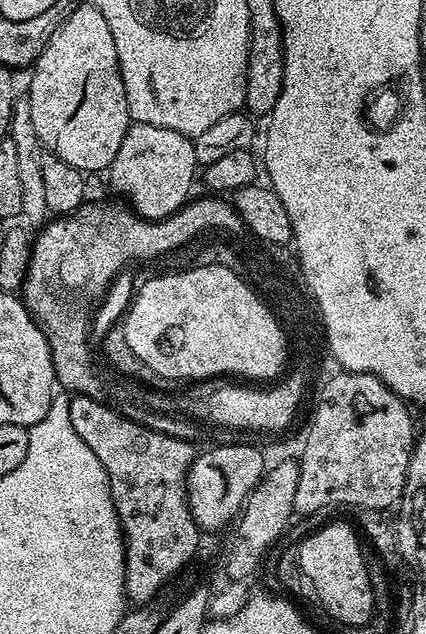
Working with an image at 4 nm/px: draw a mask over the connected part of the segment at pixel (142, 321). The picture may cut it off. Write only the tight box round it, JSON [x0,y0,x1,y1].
[125,264,282,380]

